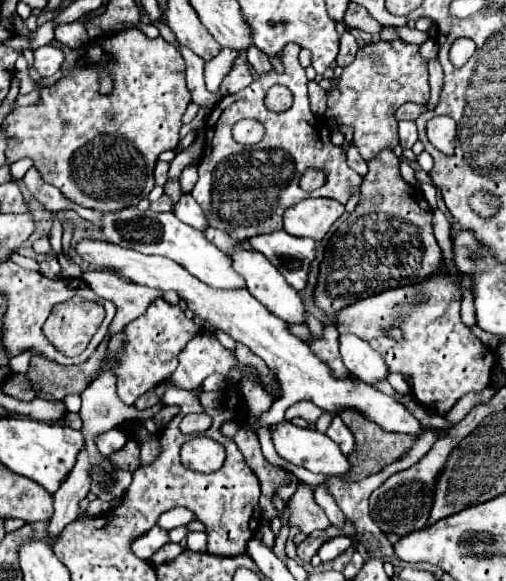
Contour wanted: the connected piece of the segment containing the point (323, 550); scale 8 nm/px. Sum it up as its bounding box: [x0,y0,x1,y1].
[319,536,351,562]

